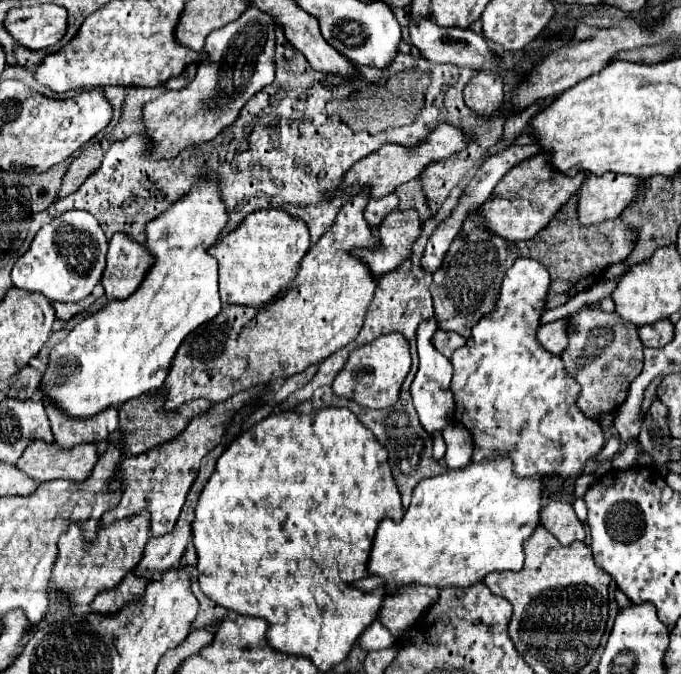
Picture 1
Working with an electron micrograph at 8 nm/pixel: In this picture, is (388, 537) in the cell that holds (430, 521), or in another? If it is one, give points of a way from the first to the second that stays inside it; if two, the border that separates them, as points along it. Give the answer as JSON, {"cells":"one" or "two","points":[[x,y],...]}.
{"cells":"one","points":[[414,528]]}

